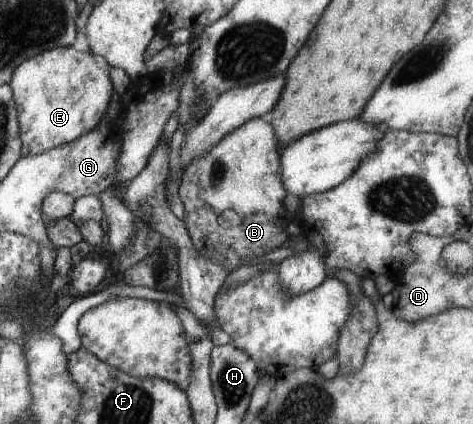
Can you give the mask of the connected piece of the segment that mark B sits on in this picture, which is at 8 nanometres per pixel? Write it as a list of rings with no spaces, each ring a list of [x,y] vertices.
[[[259,117],[251,119],[246,122],[245,125],[241,125],[238,129],[235,129],[233,133],[229,133],[223,140],[215,145],[209,153],[203,157],[196,157],[188,164],[188,167],[183,170],[181,184],[178,188],[179,200],[183,202],[185,206],[185,217],[182,220],[187,228],[187,232],[192,240],[195,250],[201,255],[207,258],[214,258],[217,262],[220,262],[229,272],[235,269],[241,268],[243,265],[251,265],[256,259],[260,259],[266,252],[271,252],[280,248],[283,243],[290,238],[287,234],[287,226],[291,223],[285,218],[287,213],[285,208],[285,196],[288,192],[282,182],[282,164],[279,164],[279,150],[277,150],[277,135],[274,133],[274,127],[267,117]]]

